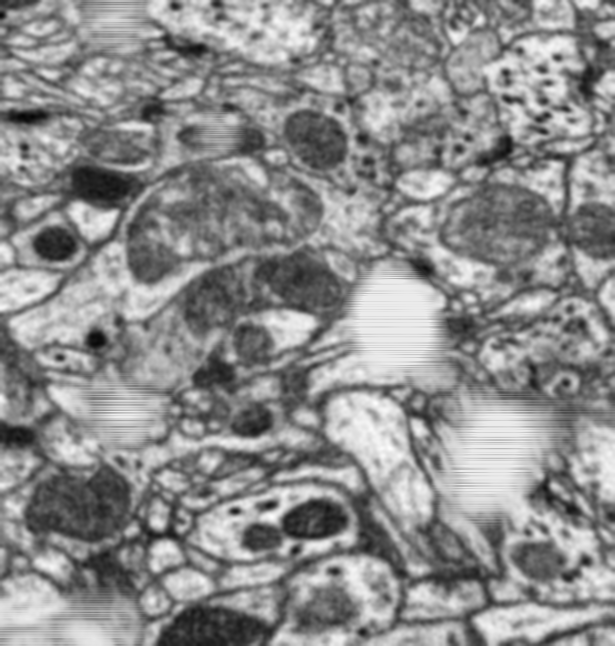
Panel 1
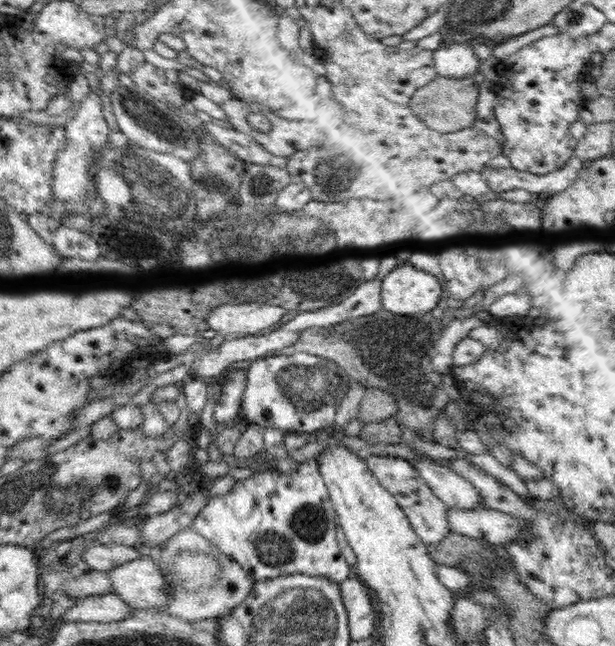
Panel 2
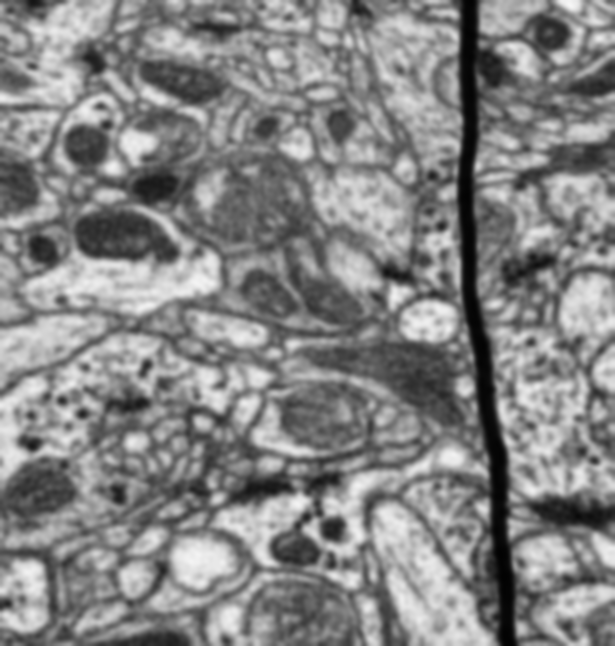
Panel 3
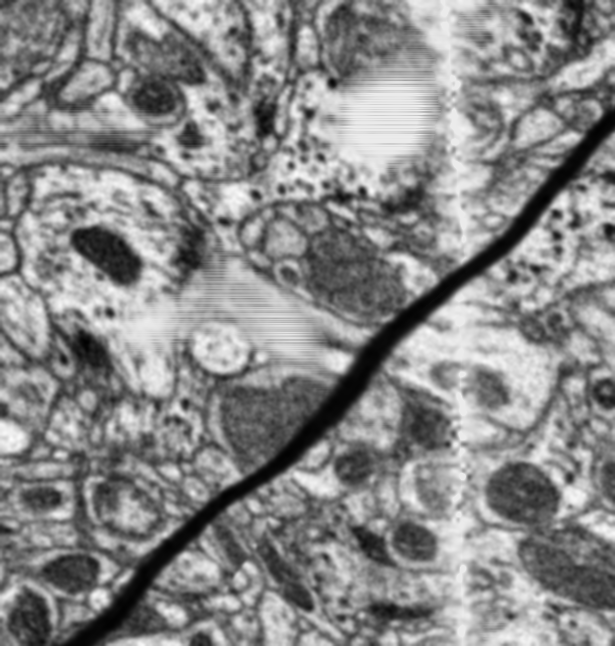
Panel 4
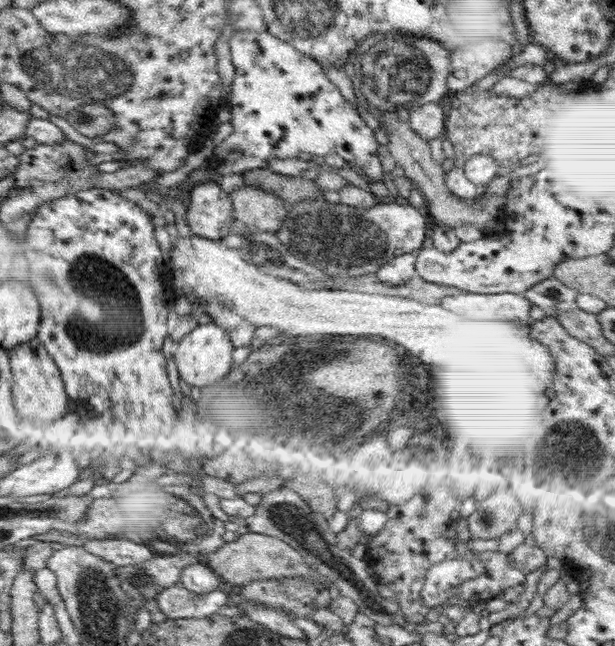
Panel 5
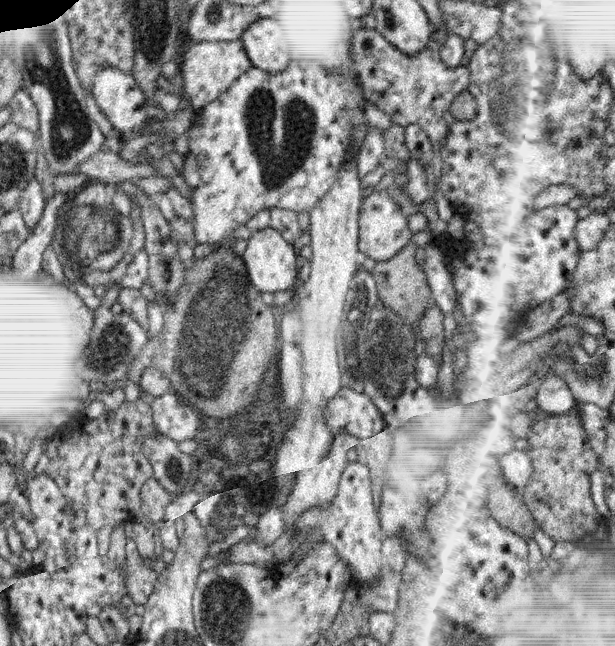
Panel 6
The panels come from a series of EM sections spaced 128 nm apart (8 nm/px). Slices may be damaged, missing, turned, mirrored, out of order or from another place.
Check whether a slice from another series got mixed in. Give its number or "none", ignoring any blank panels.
none

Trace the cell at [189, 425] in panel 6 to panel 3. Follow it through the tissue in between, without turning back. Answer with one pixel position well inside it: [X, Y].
[298, 144]

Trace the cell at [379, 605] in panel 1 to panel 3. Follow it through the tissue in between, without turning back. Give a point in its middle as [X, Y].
[306, 631]

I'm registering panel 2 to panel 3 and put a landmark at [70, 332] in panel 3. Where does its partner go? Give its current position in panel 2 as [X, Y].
[50, 312]

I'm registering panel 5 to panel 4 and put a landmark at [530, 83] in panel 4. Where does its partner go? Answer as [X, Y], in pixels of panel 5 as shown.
[444, 10]

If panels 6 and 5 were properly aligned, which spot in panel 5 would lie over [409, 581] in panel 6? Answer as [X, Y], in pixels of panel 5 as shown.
[555, 272]

